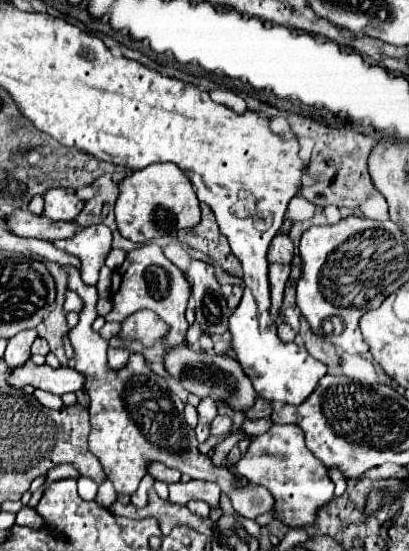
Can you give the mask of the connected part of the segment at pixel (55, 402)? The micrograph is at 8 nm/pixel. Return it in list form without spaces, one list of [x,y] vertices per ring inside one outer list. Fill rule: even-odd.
[[[35,390],[35,398],[37,398],[45,408],[51,408],[51,410],[61,410],[61,408],[63,408],[61,396],[53,396],[53,394],[49,394],[49,392]]]

